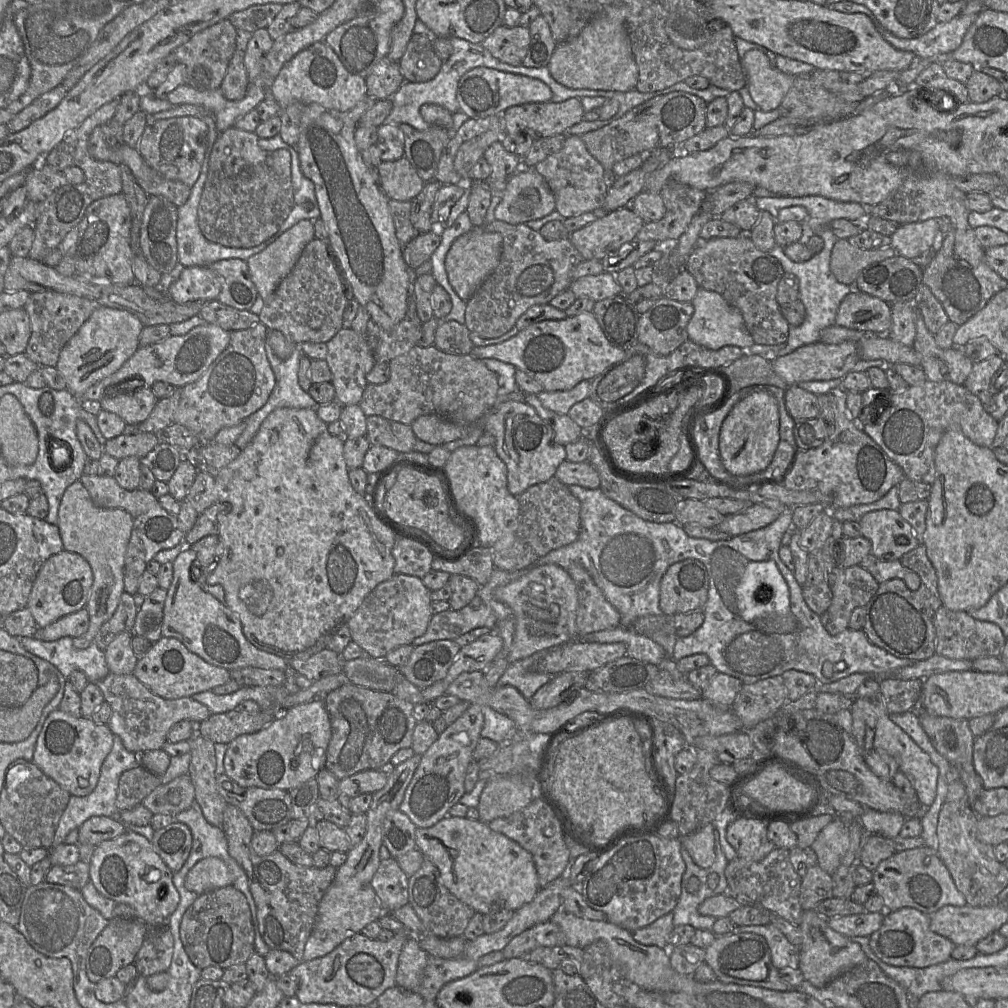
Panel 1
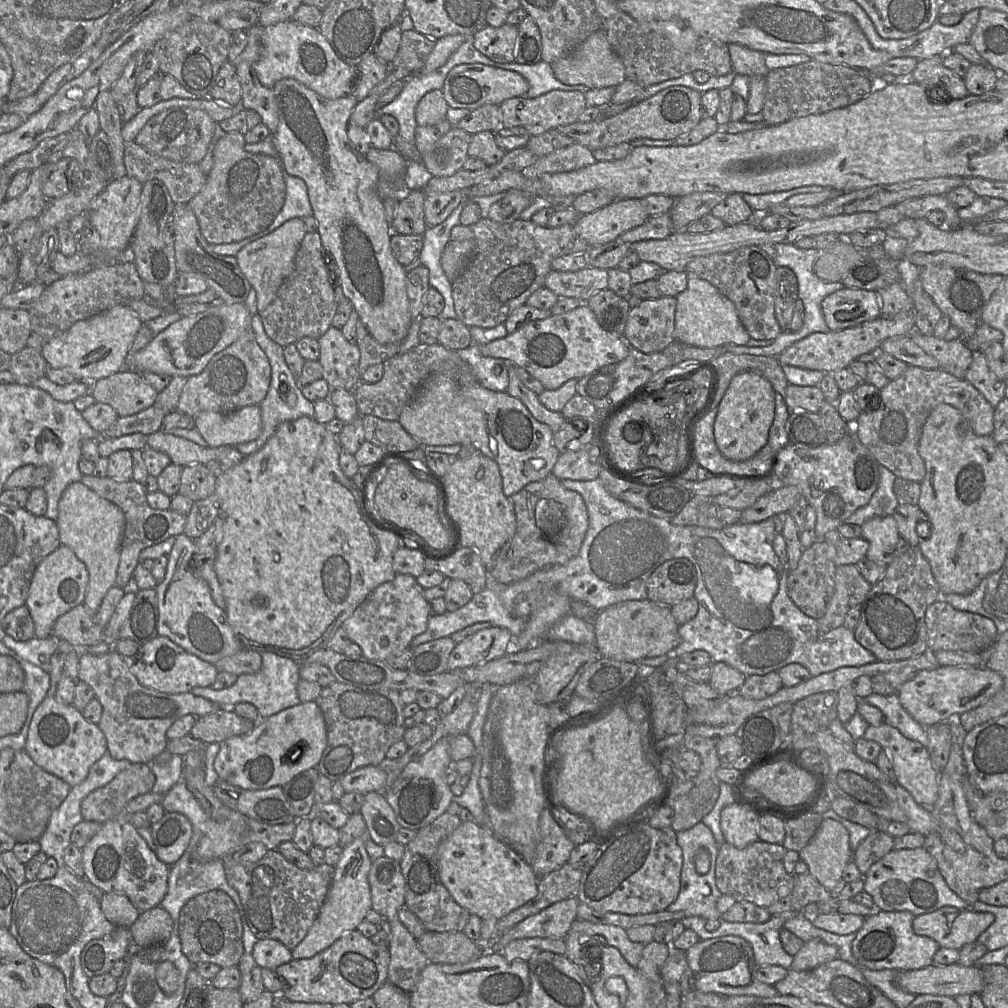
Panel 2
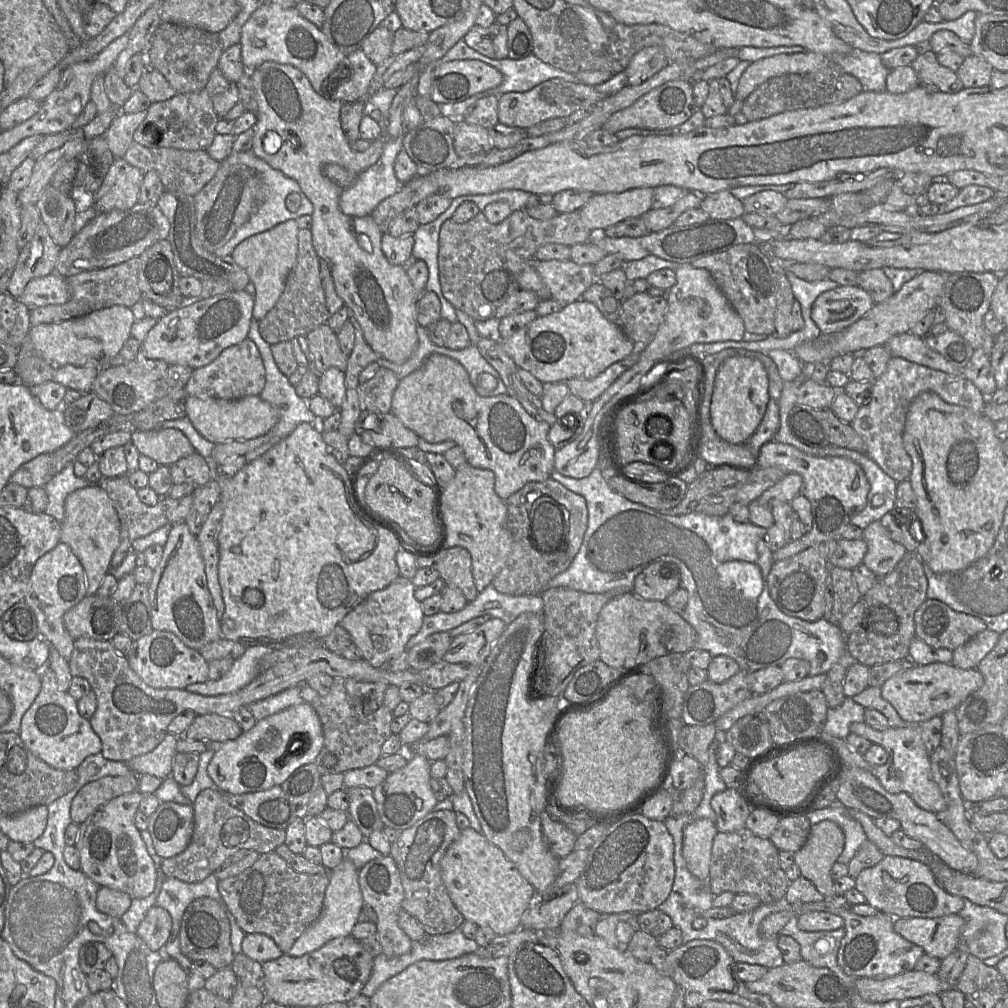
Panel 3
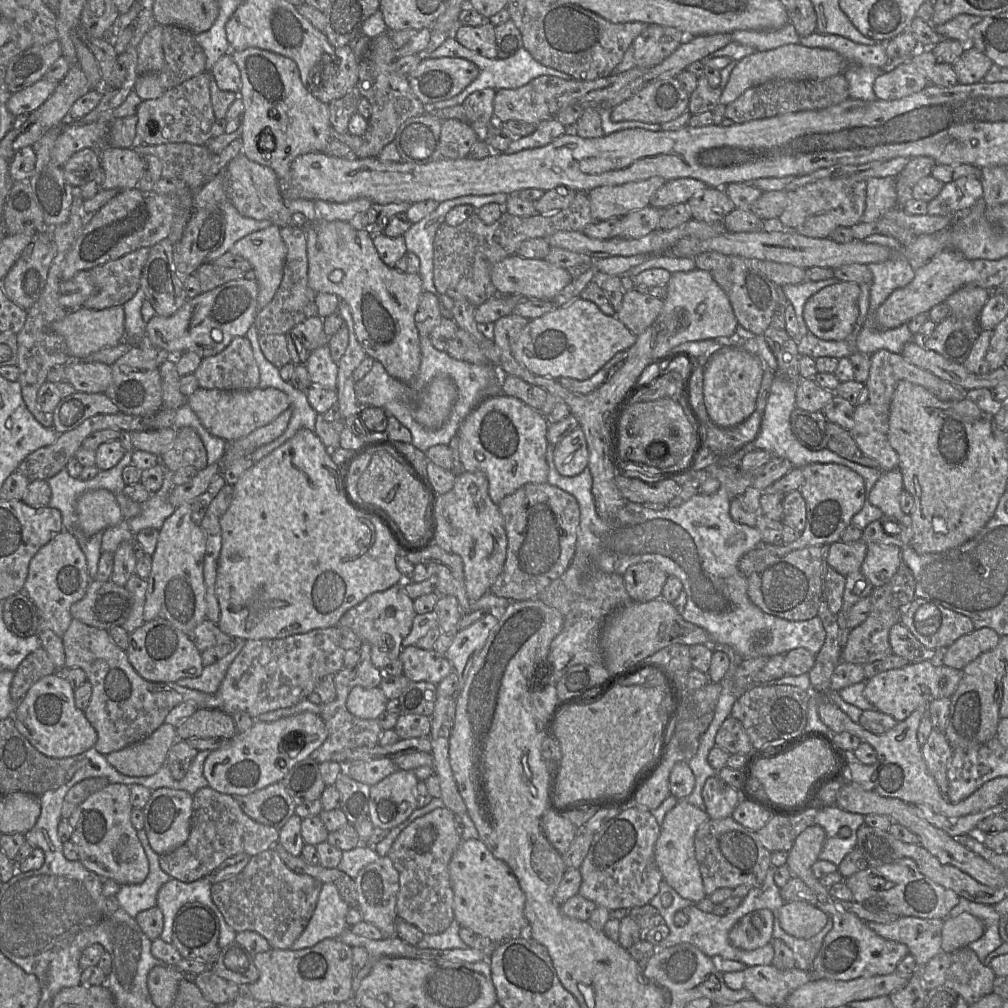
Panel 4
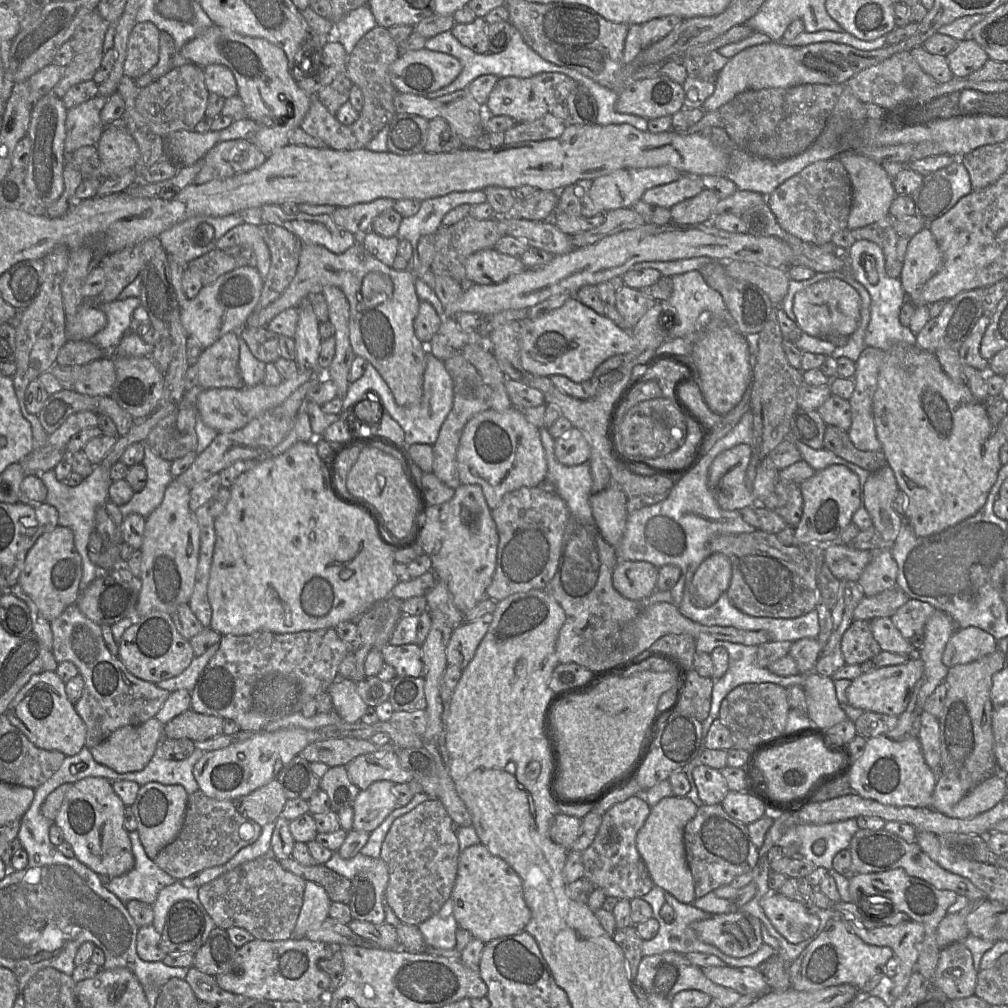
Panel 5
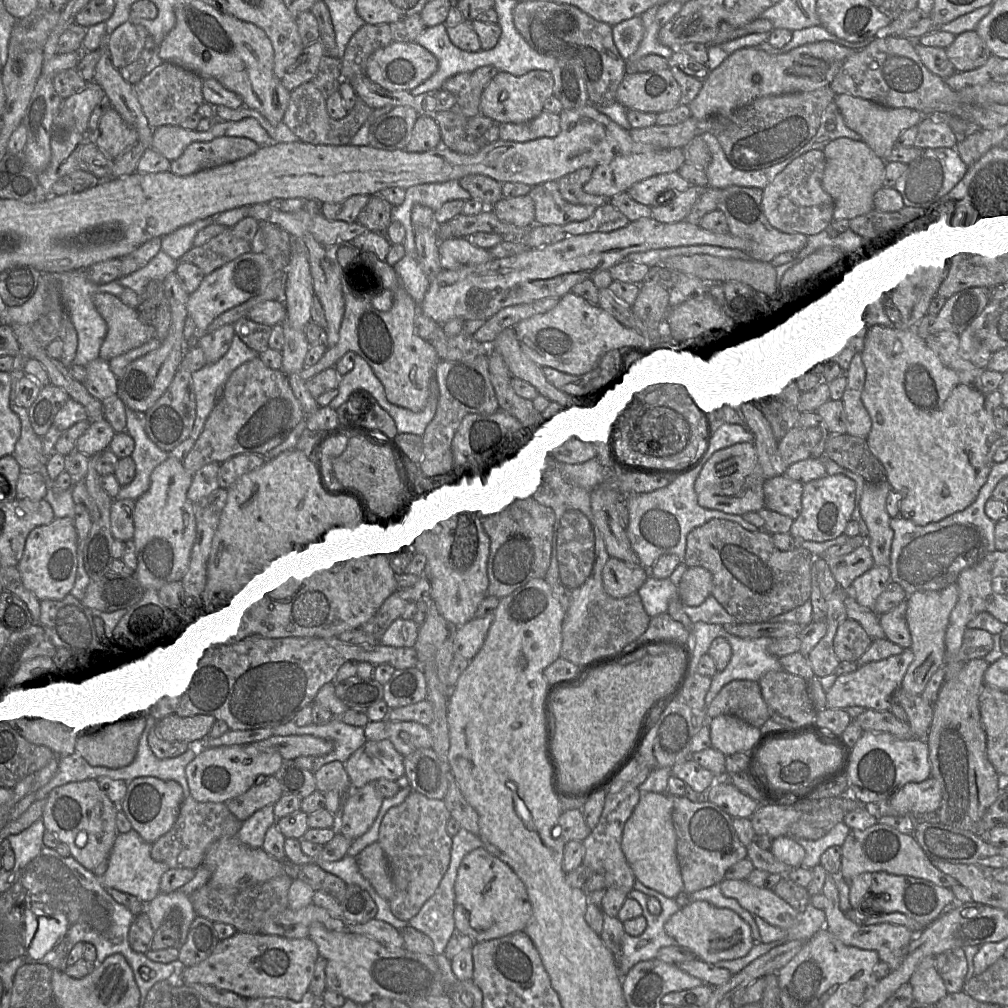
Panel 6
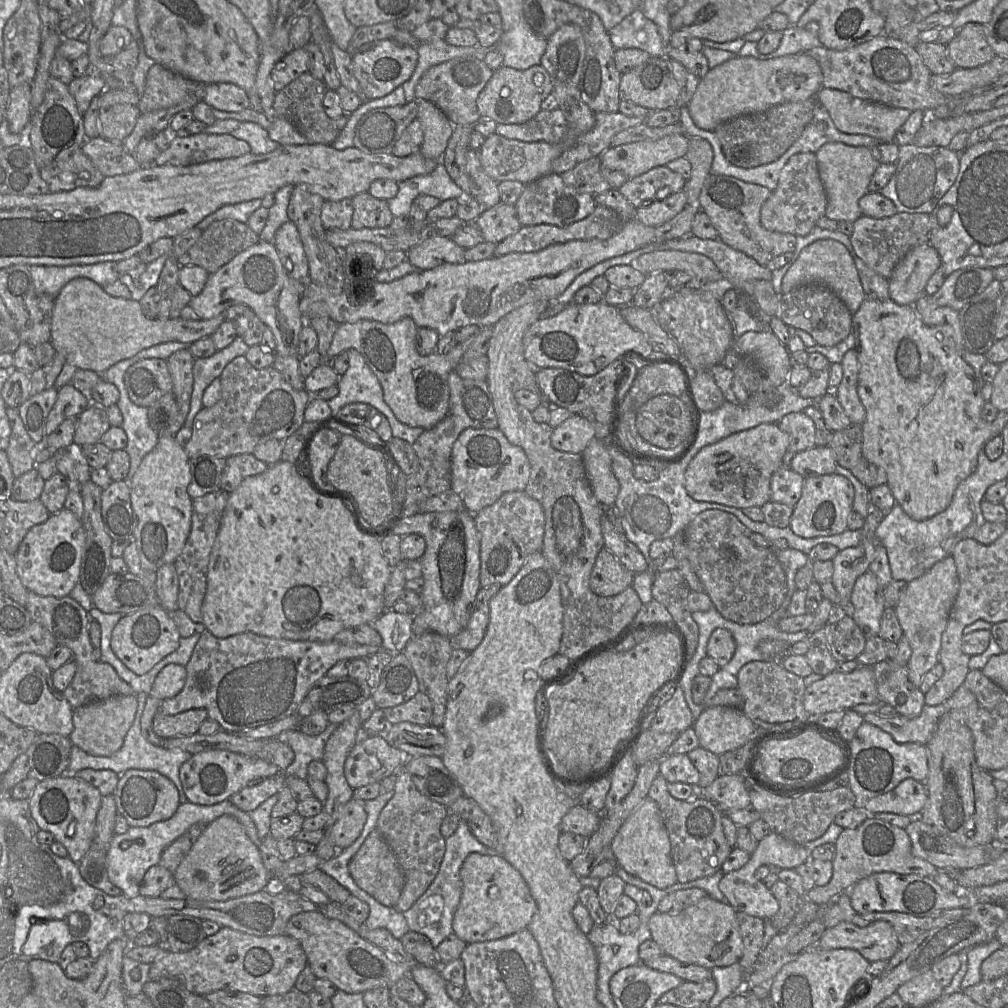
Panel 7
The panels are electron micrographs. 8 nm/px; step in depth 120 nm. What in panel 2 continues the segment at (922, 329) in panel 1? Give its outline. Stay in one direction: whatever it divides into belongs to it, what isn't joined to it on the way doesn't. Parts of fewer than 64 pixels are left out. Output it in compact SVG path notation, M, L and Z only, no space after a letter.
M915 330L912 340L938 362L939 369L957 378L964 378L974 353L961 338L947 341L934 335L923 335Z

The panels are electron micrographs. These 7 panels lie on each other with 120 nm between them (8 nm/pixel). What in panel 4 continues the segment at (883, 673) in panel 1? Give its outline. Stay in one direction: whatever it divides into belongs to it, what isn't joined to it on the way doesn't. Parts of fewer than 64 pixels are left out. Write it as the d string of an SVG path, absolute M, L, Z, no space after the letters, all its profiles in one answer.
M549 444L546 459L549 465L547 482L573 495L580 508L580 524L576 551L578 555L587 555L594 564L605 573L623 575L632 565L653 562L668 576L677 577L687 595L687 602L682 612L685 621L705 629L711 637L711 645L730 647L742 659L773 657L797 649L805 648L815 656L822 648L826 632L819 616L805 621L788 621L764 613L754 605L747 594L747 579L739 569L739 561L750 551L763 543L756 527L736 523L730 515L731 499L722 488L711 495L695 495L677 507L652 510L642 504L626 502L610 518L602 519L595 507L592 494L592 475L588 466L578 475L562 476L554 464L555 445Z

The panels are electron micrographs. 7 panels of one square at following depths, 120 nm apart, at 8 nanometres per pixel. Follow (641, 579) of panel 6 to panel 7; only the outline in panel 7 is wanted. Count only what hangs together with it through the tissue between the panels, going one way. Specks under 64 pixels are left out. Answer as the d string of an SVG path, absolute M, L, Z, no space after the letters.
M602 548L595 560L589 586L601 597L615 596L630 587L634 573L627 570L606 548Z

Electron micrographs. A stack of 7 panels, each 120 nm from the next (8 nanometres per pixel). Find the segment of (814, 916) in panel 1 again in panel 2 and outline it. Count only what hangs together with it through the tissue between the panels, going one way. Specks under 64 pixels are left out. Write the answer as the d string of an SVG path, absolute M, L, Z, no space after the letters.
M812 939L805 942L794 956L791 969L795 971L812 970L824 963L838 959L838 948L829 945L821 939Z

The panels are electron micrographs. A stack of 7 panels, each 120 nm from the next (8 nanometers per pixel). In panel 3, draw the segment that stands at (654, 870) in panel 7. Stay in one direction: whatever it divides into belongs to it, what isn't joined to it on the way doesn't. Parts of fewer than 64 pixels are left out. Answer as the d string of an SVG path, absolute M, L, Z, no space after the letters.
M696 819L683 833L682 854L688 870L698 879L709 884L709 865L712 845L718 829L709 819Z

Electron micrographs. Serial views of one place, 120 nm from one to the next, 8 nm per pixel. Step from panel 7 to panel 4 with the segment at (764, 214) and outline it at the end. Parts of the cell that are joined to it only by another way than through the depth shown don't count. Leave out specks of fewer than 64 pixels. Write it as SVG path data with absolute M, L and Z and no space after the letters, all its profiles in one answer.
M822 178L786 193L787 204L779 216L781 223L811 238L828 238L839 226L859 224L866 206L866 182L852 178Z

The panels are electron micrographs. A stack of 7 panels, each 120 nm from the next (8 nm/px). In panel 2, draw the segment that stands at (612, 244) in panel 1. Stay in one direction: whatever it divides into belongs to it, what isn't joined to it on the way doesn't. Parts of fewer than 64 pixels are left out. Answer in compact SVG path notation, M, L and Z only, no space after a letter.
M641 199L615 200L592 213L580 215L574 223L574 229L589 247L597 246L615 241L621 234L642 225L648 217Z

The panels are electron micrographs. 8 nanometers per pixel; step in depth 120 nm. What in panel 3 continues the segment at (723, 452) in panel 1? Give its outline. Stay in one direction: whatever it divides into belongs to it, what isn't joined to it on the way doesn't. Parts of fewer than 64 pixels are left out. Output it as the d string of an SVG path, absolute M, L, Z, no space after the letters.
M734 356L719 367L713 388L710 418L714 431L730 444L742 444L757 430L770 399L768 376L763 364L755 358Z

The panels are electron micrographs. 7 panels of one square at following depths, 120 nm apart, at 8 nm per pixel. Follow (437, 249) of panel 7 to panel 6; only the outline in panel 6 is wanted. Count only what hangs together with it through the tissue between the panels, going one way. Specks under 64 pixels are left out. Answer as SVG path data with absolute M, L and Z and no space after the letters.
M467 238L440 240L438 249L441 266L447 270L457 270L464 266L483 264L494 259L489 250L470 243Z

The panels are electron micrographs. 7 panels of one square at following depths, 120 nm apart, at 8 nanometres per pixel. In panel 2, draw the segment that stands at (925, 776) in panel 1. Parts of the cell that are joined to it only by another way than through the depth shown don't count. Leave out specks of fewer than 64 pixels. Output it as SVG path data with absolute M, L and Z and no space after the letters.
M885 722L877 726L869 725L863 739L877 742L884 751L888 752L892 760L895 781L911 794L916 803L923 807L935 805L939 796L939 773L934 768L926 747L906 738L897 728Z

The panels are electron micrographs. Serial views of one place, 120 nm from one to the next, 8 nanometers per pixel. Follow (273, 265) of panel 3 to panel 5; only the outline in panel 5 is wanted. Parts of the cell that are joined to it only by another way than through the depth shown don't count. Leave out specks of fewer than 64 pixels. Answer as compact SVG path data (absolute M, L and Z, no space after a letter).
M244 222L230 229L220 239L211 243L215 244L216 248L221 250L237 245L250 247L256 257L256 268L262 280L264 281L267 277L271 264L271 256L258 226Z

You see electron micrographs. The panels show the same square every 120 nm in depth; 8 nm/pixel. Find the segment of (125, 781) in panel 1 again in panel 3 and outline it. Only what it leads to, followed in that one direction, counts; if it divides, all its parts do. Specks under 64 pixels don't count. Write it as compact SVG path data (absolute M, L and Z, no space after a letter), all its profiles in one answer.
M138 775L105 776L84 785L73 798L71 820L81 824L112 799L138 791Z

